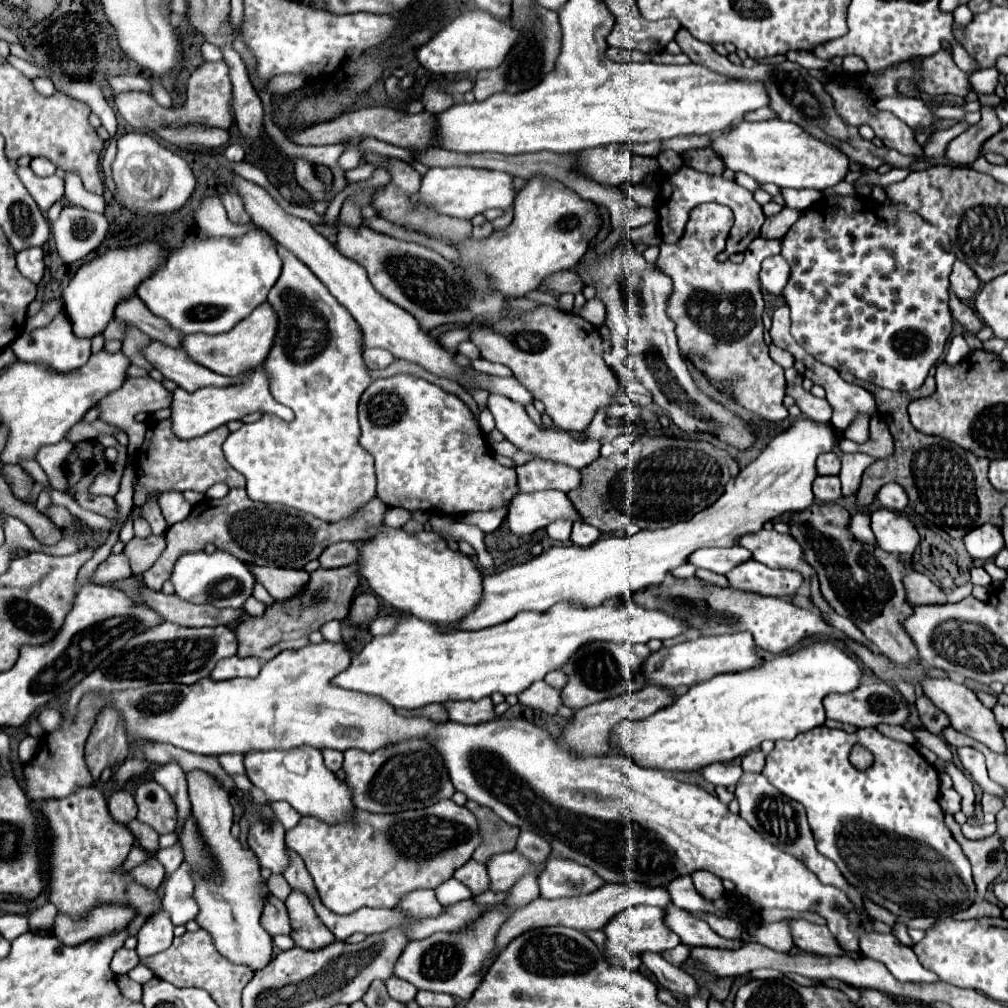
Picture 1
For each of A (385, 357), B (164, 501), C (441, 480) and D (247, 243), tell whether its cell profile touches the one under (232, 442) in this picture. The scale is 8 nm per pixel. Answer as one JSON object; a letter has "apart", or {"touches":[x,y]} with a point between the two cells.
{"A":{"touches":[362,359]},"B":"apart","C":{"touches":[359,437]},"D":{"touches":[280,271]}}

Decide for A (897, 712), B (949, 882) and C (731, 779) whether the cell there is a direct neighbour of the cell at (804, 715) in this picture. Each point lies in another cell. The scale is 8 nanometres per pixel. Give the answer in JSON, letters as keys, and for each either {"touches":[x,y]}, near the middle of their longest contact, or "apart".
{"A":{"touches":[834,692]},"B":{"touches":[798,734]},"C":{"touches":[718,762]}}

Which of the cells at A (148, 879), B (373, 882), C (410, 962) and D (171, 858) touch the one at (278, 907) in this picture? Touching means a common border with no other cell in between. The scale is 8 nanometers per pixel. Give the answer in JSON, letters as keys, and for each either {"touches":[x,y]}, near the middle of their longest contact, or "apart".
{"A":"apart","B":"apart","C":"apart","D":"apart"}

